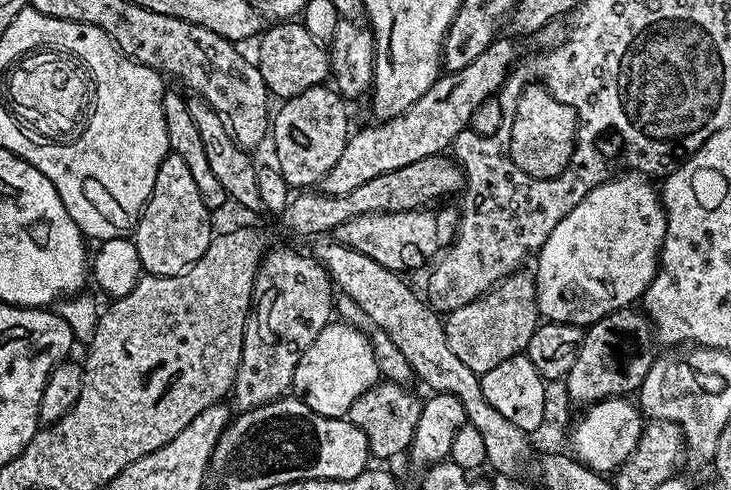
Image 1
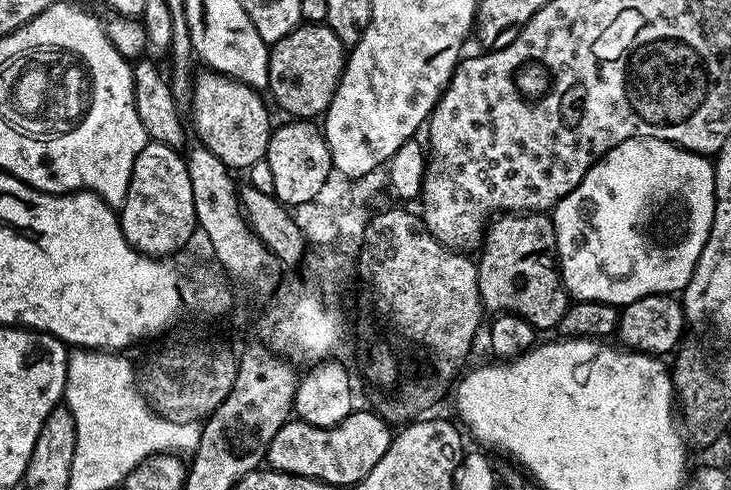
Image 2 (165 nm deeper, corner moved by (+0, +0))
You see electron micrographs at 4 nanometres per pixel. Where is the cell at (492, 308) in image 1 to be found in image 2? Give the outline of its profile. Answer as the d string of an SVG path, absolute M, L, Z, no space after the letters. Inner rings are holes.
M543 211L497 215L487 225L486 239L476 269L480 297L489 313L513 312L515 316L526 318L526 322L530 322L537 330L559 329L570 297L560 279L556 258L556 228L551 215Z

